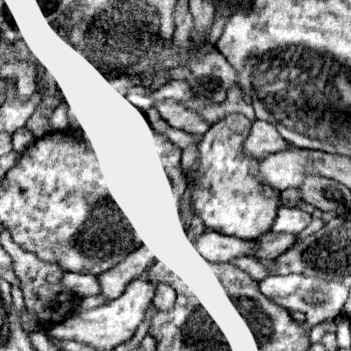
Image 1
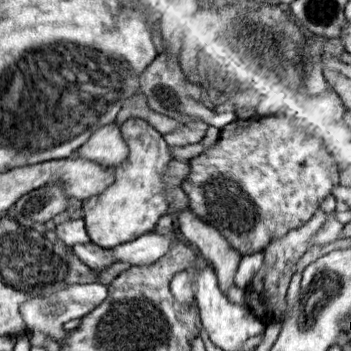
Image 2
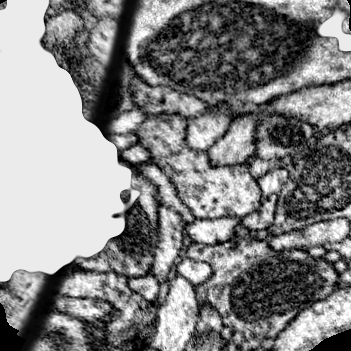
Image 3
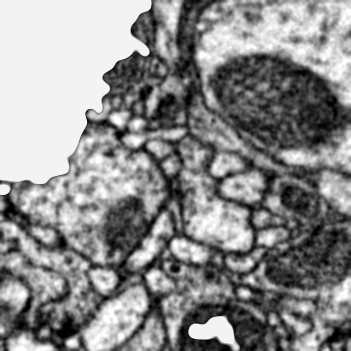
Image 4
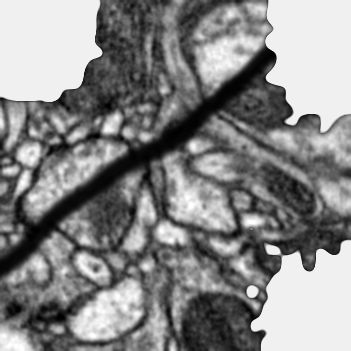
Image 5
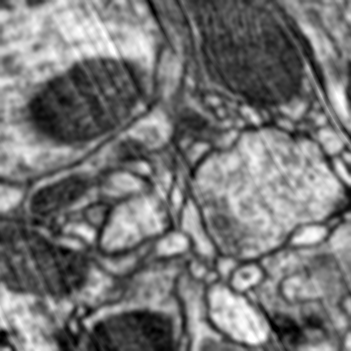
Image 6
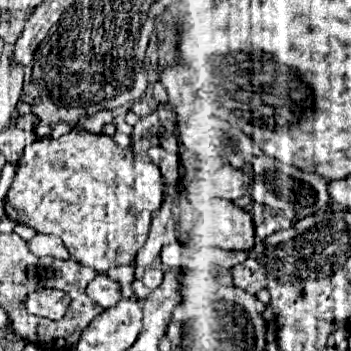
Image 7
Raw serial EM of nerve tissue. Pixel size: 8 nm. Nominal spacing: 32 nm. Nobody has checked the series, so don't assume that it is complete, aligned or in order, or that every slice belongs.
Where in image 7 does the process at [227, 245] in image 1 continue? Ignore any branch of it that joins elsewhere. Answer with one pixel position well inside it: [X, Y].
[183, 257]

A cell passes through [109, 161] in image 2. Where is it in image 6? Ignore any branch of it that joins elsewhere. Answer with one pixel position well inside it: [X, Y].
[140, 167]

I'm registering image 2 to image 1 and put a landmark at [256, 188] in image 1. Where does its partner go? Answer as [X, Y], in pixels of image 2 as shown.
[103, 197]

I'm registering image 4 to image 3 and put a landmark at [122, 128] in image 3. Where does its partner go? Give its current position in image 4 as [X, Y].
[171, 137]

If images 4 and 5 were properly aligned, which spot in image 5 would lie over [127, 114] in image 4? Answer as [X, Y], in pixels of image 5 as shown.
[139, 126]

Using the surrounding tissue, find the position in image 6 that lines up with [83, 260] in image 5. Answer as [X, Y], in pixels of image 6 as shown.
[253, 271]

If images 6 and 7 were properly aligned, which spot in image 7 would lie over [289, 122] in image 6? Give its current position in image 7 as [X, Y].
[56, 125]

